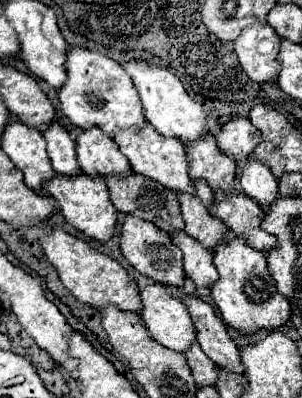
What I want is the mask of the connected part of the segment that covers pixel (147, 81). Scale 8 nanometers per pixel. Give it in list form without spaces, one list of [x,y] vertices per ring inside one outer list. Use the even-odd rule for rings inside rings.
[[[142,58],[126,60],[122,64],[122,68],[130,74],[134,86],[138,90],[146,120],[160,134],[176,136],[176,138],[182,138],[182,142],[190,142],[192,138],[198,138],[202,132],[208,130],[208,124],[206,124],[206,116],[208,114],[202,110],[202,106],[196,100],[192,100],[188,96],[188,92],[184,90],[182,82],[180,82],[180,78],[176,74],[172,74],[168,68],[150,64],[148,60],[142,60]]]

